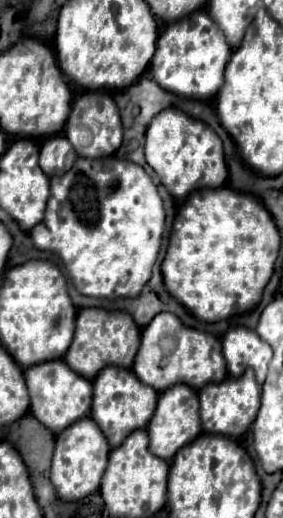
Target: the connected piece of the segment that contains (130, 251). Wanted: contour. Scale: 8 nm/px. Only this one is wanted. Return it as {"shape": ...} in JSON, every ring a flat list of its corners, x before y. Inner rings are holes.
{"shape":[[78,157,66,175,52,177,44,221,30,231,34,247,58,255,74,287,82,295,106,299,138,297,142,293,144,285,152,277,152,265,160,253,162,235,164,207,156,185,140,165,118,157,104,157,98,161]]}

